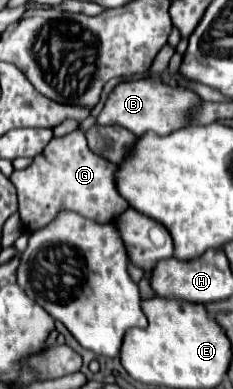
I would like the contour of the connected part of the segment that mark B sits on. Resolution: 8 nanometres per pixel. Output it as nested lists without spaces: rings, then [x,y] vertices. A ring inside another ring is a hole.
[[[149,79],[127,81],[127,83],[119,83],[111,91],[103,111],[97,117],[97,125],[121,125],[129,129],[135,137],[141,137],[147,131],[153,131],[157,135],[169,135],[171,131],[177,131],[191,123],[199,101],[201,97],[197,93],[181,85],[173,87],[161,81],[149,81]]]

